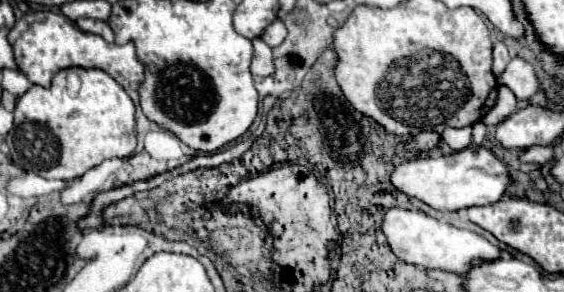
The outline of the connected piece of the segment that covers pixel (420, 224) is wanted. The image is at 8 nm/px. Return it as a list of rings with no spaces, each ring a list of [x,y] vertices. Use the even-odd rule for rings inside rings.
[[[391,207],[383,215],[381,231],[387,237],[387,243],[391,251],[405,263],[417,265],[421,269],[443,269],[443,271],[453,271],[457,275],[463,275],[467,267],[471,265],[471,259],[481,257],[481,259],[497,259],[501,249],[491,245],[485,237],[467,231],[467,229],[457,229],[449,223],[443,223],[439,219],[433,219],[425,215],[423,211],[407,211],[399,207]]]

